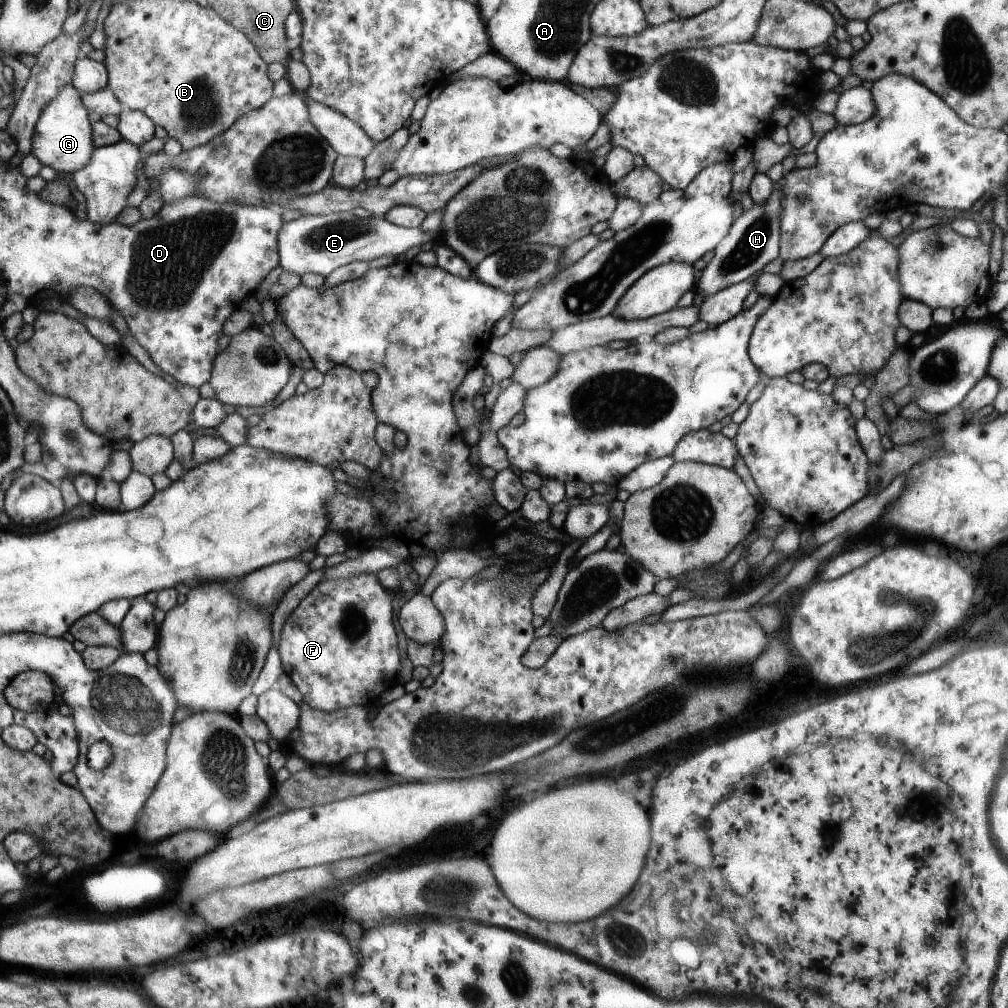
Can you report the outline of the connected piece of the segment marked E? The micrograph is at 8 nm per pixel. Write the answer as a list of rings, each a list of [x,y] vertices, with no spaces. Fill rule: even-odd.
[[[345,211],[328,215],[303,215],[286,222],[280,230],[280,260],[285,271],[299,276],[313,272],[326,278],[335,269],[353,261],[370,261],[379,256],[395,256],[397,259],[411,256],[421,244],[432,242],[442,232],[433,234],[421,227],[408,229],[394,225],[385,217],[358,218]]]

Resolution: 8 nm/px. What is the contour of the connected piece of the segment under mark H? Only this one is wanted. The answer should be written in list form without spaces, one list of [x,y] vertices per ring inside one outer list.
[[[773,182],[772,193],[764,203],[753,203],[731,224],[727,234],[712,248],[713,257],[706,263],[693,292],[702,300],[723,290],[725,287],[742,281],[753,273],[761,272],[763,266],[778,256],[780,239],[780,212],[782,211],[782,187]]]

